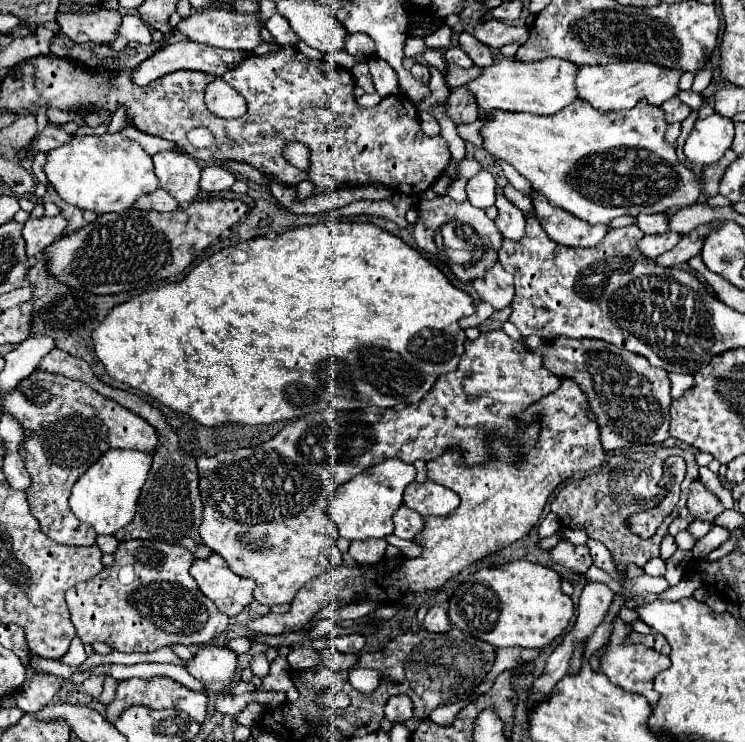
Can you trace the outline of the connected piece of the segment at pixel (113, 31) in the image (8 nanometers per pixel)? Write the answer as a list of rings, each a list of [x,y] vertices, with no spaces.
[[[95,9],[89,13],[73,13],[73,15],[59,15],[57,23],[61,31],[75,43],[97,43],[97,45],[111,45],[119,35],[121,13]]]

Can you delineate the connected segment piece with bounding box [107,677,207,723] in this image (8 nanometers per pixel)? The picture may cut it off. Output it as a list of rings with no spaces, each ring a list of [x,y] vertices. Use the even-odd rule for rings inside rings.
[[[133,677],[127,681],[119,681],[115,701],[111,705],[107,705],[107,721],[113,721],[129,705],[147,705],[151,709],[181,709],[181,711],[189,713],[197,723],[203,723],[205,707],[207,707],[207,695],[191,691],[169,677],[151,677],[151,679]]]

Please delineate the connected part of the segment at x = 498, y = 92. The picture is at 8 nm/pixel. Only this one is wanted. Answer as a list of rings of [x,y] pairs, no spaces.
[[[501,59],[489,67],[481,69],[481,75],[469,83],[465,83],[467,91],[473,93],[475,103],[481,115],[491,117],[493,111],[527,111],[535,115],[553,115],[563,107],[577,101],[575,91],[575,73],[577,67],[571,61],[563,59],[545,59],[533,63],[521,63],[511,59]]]

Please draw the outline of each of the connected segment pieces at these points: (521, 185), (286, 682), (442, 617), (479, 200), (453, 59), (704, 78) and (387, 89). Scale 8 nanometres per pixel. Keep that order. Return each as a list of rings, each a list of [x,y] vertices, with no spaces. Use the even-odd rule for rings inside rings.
[[[495,159],[499,165],[501,165],[501,169],[503,169],[503,173],[505,173],[505,177],[509,179],[509,183],[515,187],[515,189],[519,189],[521,193],[525,193],[525,191],[529,191],[531,189],[531,185],[529,185],[529,181],[515,169],[515,167],[511,167],[511,165],[507,165],[507,161],[499,161],[499,159]]]
[[[279,647],[279,655],[271,663],[269,675],[263,677],[263,683],[261,683],[259,691],[285,691],[287,699],[295,703],[299,699],[299,693],[289,679],[289,663],[287,663],[287,653],[289,651],[291,651],[291,647]]]
[[[437,605],[431,607],[425,615],[425,629],[433,631],[433,633],[447,633],[451,629],[447,611],[443,607],[437,607]]]
[[[481,169],[475,177],[467,181],[465,191],[467,191],[467,199],[471,205],[485,209],[495,203],[495,177],[489,171]]]
[[[449,47],[445,51],[445,59],[447,59],[447,63],[455,63],[455,65],[459,65],[463,69],[473,67],[473,61],[467,57],[467,53],[463,53],[461,47]]]
[[[707,61],[705,69],[695,77],[691,91],[695,91],[695,93],[703,93],[703,91],[709,87],[709,83],[711,83],[711,73],[713,73],[713,69],[711,69],[711,63]]]
[[[377,57],[369,59],[367,65],[369,65],[369,73],[371,73],[371,81],[375,85],[375,91],[381,97],[395,95],[397,93],[397,73],[395,73],[395,69],[387,61],[377,59]]]

